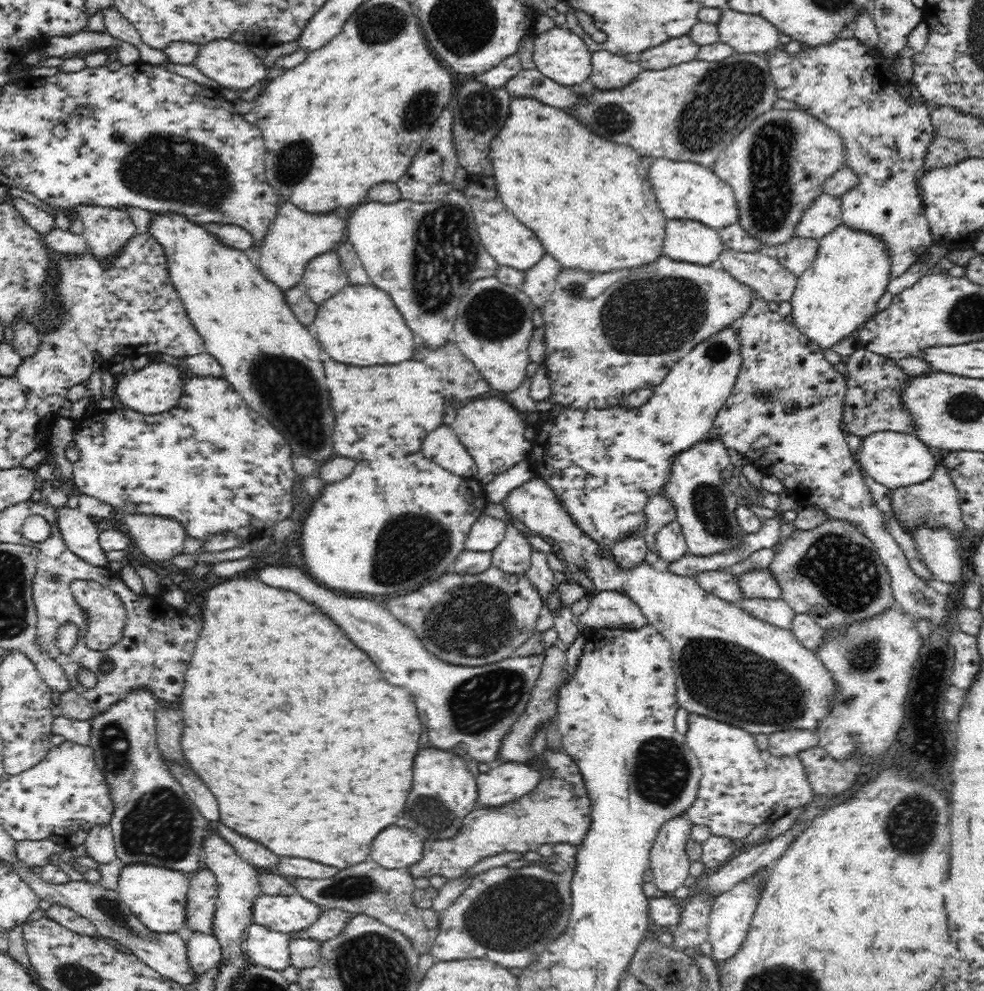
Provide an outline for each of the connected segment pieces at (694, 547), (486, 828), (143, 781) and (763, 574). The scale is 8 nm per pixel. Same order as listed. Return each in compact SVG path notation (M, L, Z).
M717 438L698 441L692 448L682 450L672 456L670 479L660 494L666 495L674 505L675 520L682 529L687 549L692 554L716 554L720 550L728 550L742 542L742 532L734 510L738 505L739 495L723 488L720 472L730 464L727 446Z
M547 746L540 755L528 758L527 764L540 771L540 783L532 792L495 810L484 807L474 809L466 815L462 827L451 838L424 840L422 859L409 866L410 875L428 878L439 874L452 881L490 855L516 852L523 856L538 851L543 844L580 845L588 833L591 816L590 799L578 765L562 748Z
M147 688L130 690L118 702L110 704L104 712L90 719L92 728L88 744L94 749L95 761L101 774L106 777L114 803L112 822L109 828L113 833L118 859L125 865L154 865L162 868L194 872L202 861L203 840L208 834L208 820L192 804L190 797L183 791L182 785L170 775L164 767L161 751L156 742L156 723L154 712L159 706L158 697Z
M756 567L736 575L738 586L748 598L780 599L782 589L768 568Z

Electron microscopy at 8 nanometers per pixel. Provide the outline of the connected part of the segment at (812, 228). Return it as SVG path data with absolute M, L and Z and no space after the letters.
M822 193L812 200L796 222L795 236L816 239L826 236L843 222L840 199Z

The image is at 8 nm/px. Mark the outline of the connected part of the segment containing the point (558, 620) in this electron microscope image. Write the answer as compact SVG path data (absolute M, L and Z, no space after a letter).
M554 584L554 588L552 588L552 592L548 594L545 604L554 616L553 627L554 630L557 630L559 644L565 647L566 645L570 645L571 642L574 642L574 638L576 638L580 632L578 625L576 625L577 616L572 612L570 606L561 602L557 590L559 585L560 584Z

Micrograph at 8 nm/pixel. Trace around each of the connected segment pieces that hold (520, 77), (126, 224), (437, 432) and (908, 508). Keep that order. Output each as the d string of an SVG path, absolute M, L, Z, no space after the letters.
M536 68L520 70L508 82L504 82L504 88L511 97L538 98L540 102L556 108L568 108L580 102L580 94L570 90L569 86L554 82Z
M76 205L73 210L83 222L82 235L89 252L98 260L114 256L134 234L137 226L124 208Z
M440 425L428 433L421 446L422 454L445 470L460 477L478 474L474 459L462 445L451 425Z
M941 461L936 462L934 472L929 480L921 484L904 486L891 491L891 502L894 514L900 524L910 531L916 524L929 524L929 526L947 526L953 534L962 534L964 521L962 507L959 501L959 492L954 487L954 481L950 477L950 470Z

